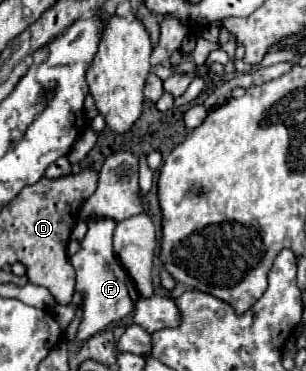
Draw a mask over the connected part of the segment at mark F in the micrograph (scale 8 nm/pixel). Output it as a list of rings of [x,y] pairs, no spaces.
[[[90,216],[86,220],[88,232],[82,240],[82,248],[78,254],[70,256],[70,264],[76,270],[76,292],[82,300],[82,320],[76,332],[76,338],[70,342],[68,352],[72,354],[82,342],[86,342],[96,332],[104,330],[108,324],[122,320],[134,310],[134,304],[138,300],[138,290],[128,276],[128,272],[118,262],[114,250],[112,250],[112,234],[116,228],[116,222],[106,216]]]

